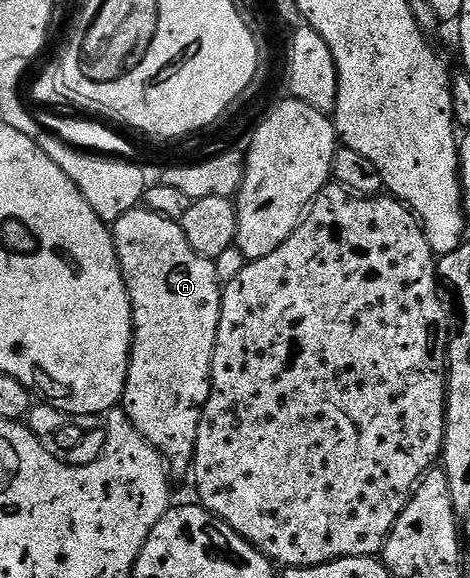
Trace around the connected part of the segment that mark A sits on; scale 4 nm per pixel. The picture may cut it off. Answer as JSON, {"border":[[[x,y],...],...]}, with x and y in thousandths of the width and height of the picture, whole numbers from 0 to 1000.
{"border":[[[296,358],[272,365],[272,372],[255,372],[255,379],[240,384],[238,401],[285,554],[272,656],[255,701],[268,709],[272,725],[281,725],[281,739],[289,739],[289,746],[298,746],[306,760],[323,766],[323,773],[349,792],[360,817],[372,827],[394,818],[398,824],[413,803],[430,706],[447,689],[447,637],[468,566],[477,493],[466,481],[462,457],[409,434],[409,420],[400,420],[381,384],[349,379],[321,362]]]}

